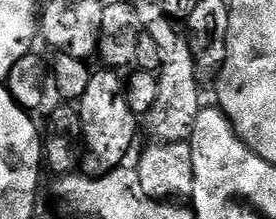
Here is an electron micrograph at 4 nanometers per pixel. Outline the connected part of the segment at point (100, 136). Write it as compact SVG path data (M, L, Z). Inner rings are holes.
M99 69L93 71L87 93L79 101L82 125L83 154L80 156L80 170L90 179L98 179L117 170L126 162L133 138L139 131L139 119L134 115L131 105L127 105L125 79L116 70Z

